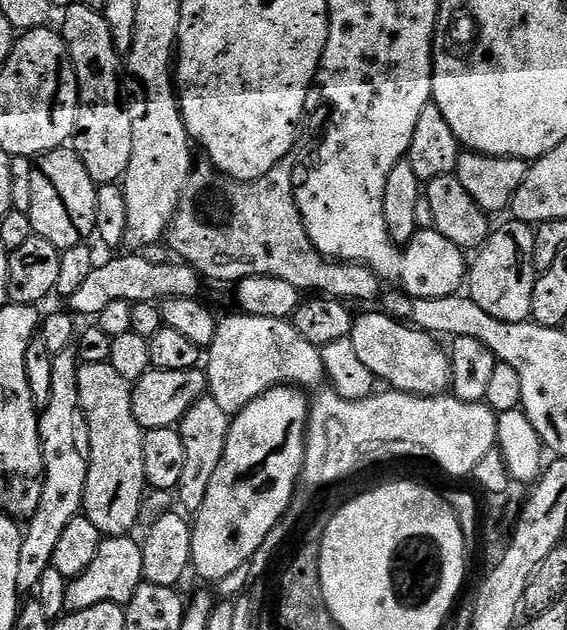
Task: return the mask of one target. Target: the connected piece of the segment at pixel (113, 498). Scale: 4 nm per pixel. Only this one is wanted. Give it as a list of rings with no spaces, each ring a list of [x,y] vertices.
[[[110,363],[80,364],[77,371],[77,391],[79,392],[79,412],[87,422],[87,442],[89,443],[89,475],[85,479],[85,495],[82,512],[97,527],[104,537],[125,537],[132,532],[131,528],[139,525],[139,508],[145,490],[148,488],[145,475],[145,459],[141,455],[143,434],[145,430],[133,419],[131,402],[132,386]]]

